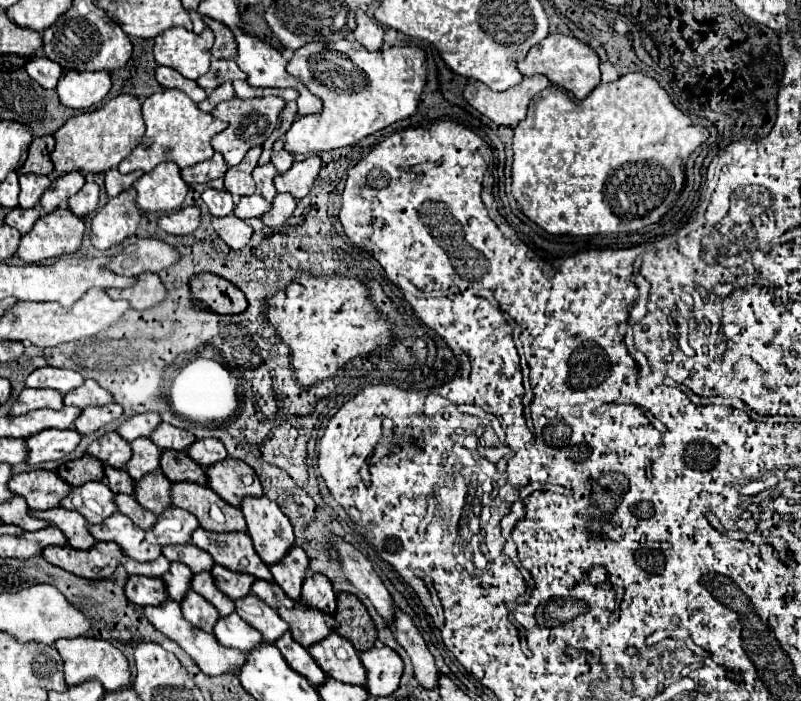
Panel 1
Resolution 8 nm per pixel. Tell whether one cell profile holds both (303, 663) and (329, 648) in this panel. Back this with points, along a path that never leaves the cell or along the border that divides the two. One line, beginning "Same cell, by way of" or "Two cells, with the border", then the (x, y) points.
Two cells, with the border (308, 650), (313, 660), (319, 665), (319, 668), (322, 668), (322, 671), (325, 671), (330, 676), (330, 679)

